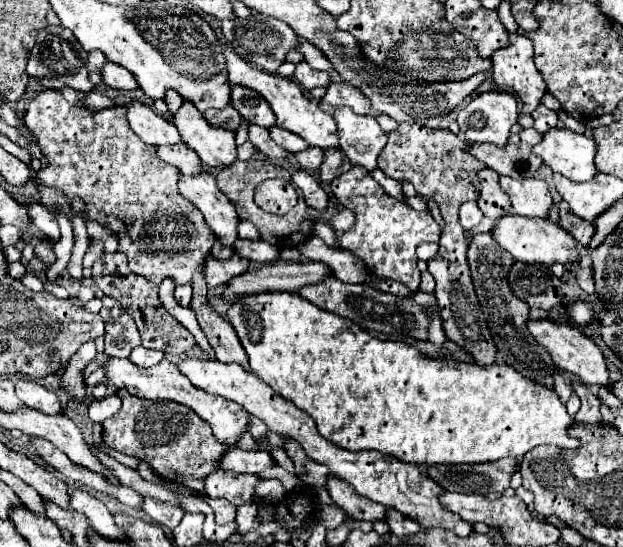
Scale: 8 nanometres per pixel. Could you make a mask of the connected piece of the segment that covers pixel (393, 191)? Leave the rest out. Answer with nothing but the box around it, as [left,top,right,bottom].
[370,169,406,201]

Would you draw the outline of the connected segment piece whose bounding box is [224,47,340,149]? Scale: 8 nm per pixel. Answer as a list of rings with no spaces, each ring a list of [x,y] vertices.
[[[228,47],[224,49],[224,57],[226,57],[226,65],[228,65],[228,81],[230,81],[230,85],[242,83],[244,87],[252,87],[254,91],[258,91],[270,103],[272,111],[276,113],[276,121],[278,121],[280,127],[300,135],[308,145],[314,145],[314,147],[320,147],[320,149],[338,149],[340,147],[340,143],[338,143],[338,127],[336,127],[334,117],[324,113],[310,99],[306,99],[302,87],[294,79],[280,77],[276,73],[258,71],[258,69],[250,67],[244,59],[240,59]]]

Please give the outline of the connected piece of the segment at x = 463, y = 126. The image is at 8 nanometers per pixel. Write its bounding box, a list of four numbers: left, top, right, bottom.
[458,91,518,145]

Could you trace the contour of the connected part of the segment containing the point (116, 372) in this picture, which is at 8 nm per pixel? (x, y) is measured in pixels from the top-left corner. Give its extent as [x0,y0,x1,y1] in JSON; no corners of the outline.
[104,359,250,447]

